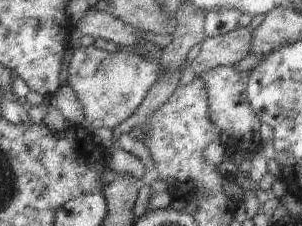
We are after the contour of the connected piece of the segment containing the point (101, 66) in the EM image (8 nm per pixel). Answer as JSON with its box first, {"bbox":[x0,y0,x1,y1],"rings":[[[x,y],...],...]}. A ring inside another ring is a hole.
{"bbox":[67,45,163,130],"rings":[[[89,45],[75,50],[68,64],[67,81],[79,94],[85,108],[84,124],[89,130],[95,128],[114,129],[127,122],[148,97],[149,91],[163,70],[158,60],[141,57],[138,53],[125,50],[108,52],[97,46]]]}

